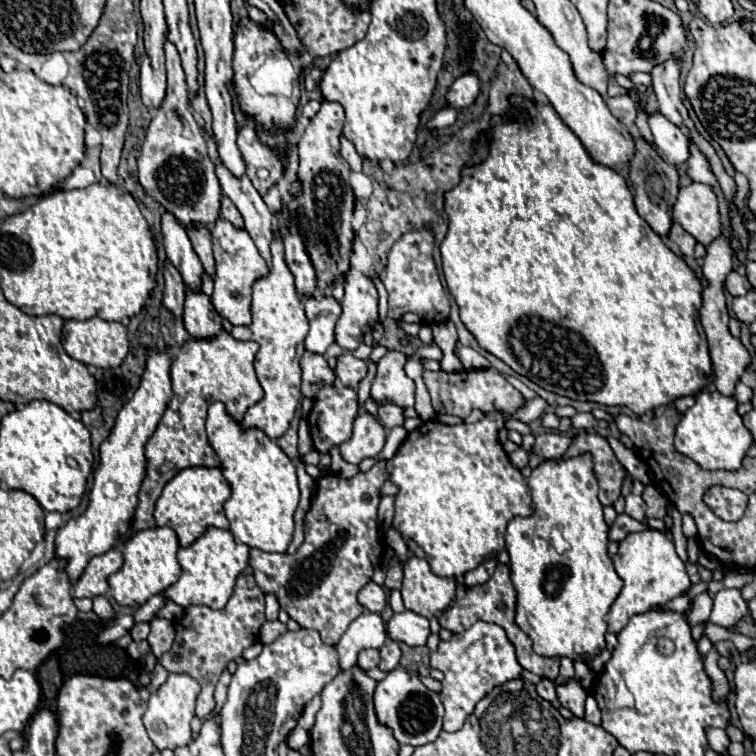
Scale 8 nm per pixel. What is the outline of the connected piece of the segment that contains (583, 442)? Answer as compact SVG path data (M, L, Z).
M576 434L574 444L562 458L566 460L582 454L590 454L594 460L594 474L598 478L602 506L612 506L620 496L624 478L628 476L626 468L616 460L608 440L598 434Z

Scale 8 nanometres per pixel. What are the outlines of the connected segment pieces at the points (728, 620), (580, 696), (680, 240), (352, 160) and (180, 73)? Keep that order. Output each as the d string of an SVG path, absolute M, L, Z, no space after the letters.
M724 588L714 596L714 608L712 608L710 622L724 626L724 628L732 628L746 612L748 612L748 606L740 590Z
M570 680L564 686L556 686L556 692L558 692L558 700L564 708L568 708L576 718L584 718L586 692L576 680Z
M672 222L672 228L670 228L668 238L670 238L670 242L674 242L680 248L680 252L684 254L684 258L688 260L688 264L696 266L696 262L694 262L694 246L696 246L696 240L678 222Z
M341 137L340 140L340 154L341 156L350 164L350 168L354 170L354 172L362 172L362 158L358 156L358 152L356 152L356 148L354 148L354 144L349 140L346 140L345 137Z
M164 44L166 70L168 70L168 90L158 114L152 118L142 152L138 158L138 182L146 194L158 202L164 210L172 212L176 220L188 228L188 224L210 226L220 218L220 182L216 178L216 166L208 156L204 130L198 126L192 114L188 86L184 84L184 70L180 68L180 56L172 44Z

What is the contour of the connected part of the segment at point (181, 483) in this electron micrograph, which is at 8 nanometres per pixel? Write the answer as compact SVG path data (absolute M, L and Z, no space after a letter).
M186 468L164 486L154 510L156 524L176 530L180 546L188 548L212 526L224 530L230 528L224 514L224 502L230 498L230 492L230 484L222 476L220 468Z

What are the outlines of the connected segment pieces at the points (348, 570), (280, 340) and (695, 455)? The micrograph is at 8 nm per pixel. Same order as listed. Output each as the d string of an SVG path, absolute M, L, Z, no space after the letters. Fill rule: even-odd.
M378 460L368 472L358 472L352 478L336 474L318 478L318 492L306 512L306 538L296 550L296 566L300 570L294 570L294 556L250 550L250 566L258 586L276 594L288 616L302 628L316 630L324 644L334 646L348 624L364 612L356 596L384 558L386 544L378 522L378 504L386 476L386 460ZM320 514L326 520L320 520Z
M280 236L272 242L272 268L266 278L260 278L252 286L252 326L234 326L232 336L242 342L256 342L260 350L254 358L256 378L264 388L264 400L248 408L240 426L244 430L258 428L272 440L278 440L294 418L300 404L300 356L304 354L304 336L308 332L308 320L304 316L304 304L294 288L294 278L284 262L284 248Z
M716 388L702 390L696 396L696 404L688 408L676 426L676 450L692 458L704 470L738 470L742 458L752 446L752 434L742 424L736 412L736 400L722 396Z

